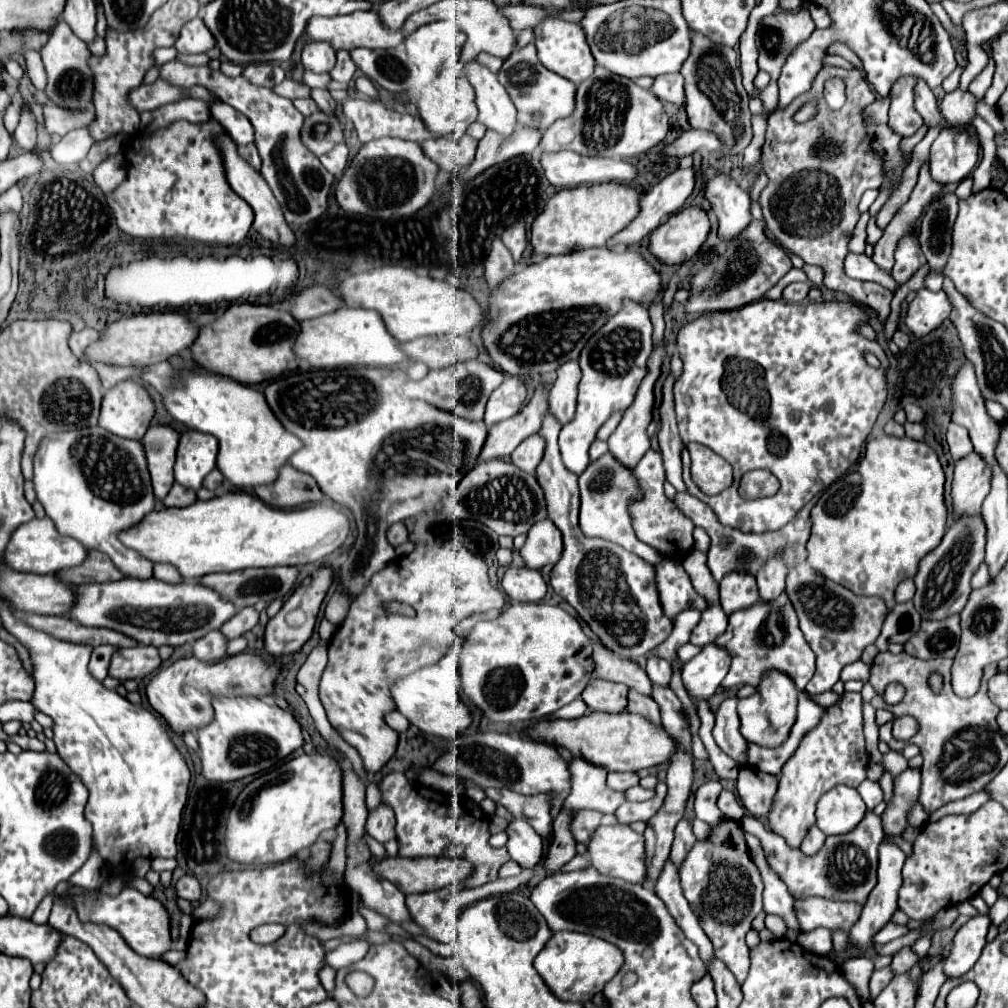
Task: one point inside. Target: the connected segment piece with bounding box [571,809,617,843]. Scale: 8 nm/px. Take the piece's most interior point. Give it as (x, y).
(585, 822)

